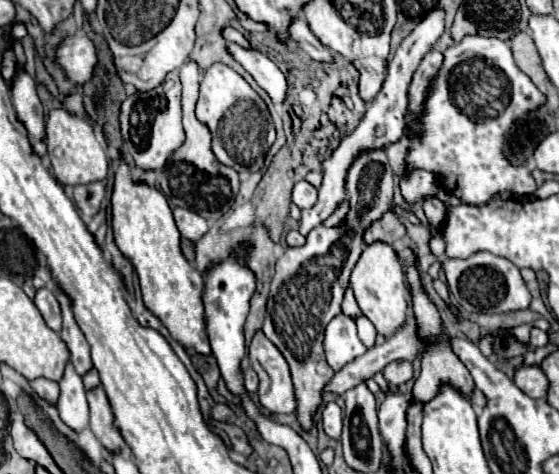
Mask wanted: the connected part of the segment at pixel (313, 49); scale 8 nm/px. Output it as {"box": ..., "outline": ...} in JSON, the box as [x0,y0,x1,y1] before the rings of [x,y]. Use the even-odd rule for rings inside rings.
{"box":[290,18,334,62],"outline":[[[298,18],[294,20],[294,24],[290,26],[290,36],[294,36],[294,42],[310,54],[312,60],[318,60],[318,62],[334,62],[334,54],[322,46],[322,42],[310,32],[308,24],[304,18]]]}

